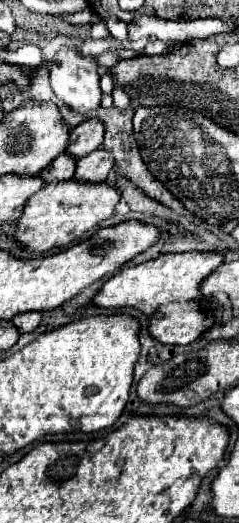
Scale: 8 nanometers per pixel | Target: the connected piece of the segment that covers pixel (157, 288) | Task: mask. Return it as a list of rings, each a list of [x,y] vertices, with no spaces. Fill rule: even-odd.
[[[166,253],[142,265],[118,271],[92,297],[92,305],[104,309],[138,309],[148,317],[148,333],[156,341],[164,345],[190,345],[212,327],[212,319],[208,319],[198,305],[198,287],[202,279],[208,277],[220,263],[222,255],[218,253]]]

